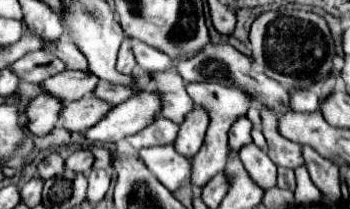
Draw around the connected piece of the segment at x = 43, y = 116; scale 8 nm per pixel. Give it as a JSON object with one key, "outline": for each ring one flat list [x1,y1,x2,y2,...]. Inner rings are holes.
{"outline":[[41,92,29,106,27,106,27,126,33,134,37,136,45,136,53,130,53,126,57,124,59,116,61,116,61,108,65,104,61,104,61,100,53,100,53,96,45,96,45,92]]}

